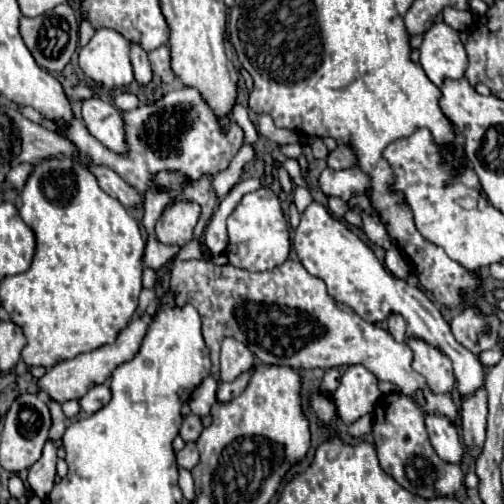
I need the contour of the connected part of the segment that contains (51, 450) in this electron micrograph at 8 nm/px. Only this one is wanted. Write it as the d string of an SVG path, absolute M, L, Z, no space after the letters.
M48 441L44 445L42 457L28 469L28 483L30 489L40 499L46 499L54 487L54 479L56 479L56 447L52 445L52 441Z

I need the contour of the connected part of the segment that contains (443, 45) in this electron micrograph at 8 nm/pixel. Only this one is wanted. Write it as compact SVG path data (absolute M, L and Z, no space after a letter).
M444 21L434 23L424 33L418 51L420 51L420 65L436 87L440 87L440 83L446 77L460 79L460 75L464 75L466 71L468 59L464 45L458 37L458 31L454 31Z

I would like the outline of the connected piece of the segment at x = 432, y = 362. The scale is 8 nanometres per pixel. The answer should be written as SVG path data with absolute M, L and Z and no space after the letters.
M408 337L406 343L414 351L414 369L426 379L428 387L434 393L452 391L454 385L452 361L438 347L418 337Z

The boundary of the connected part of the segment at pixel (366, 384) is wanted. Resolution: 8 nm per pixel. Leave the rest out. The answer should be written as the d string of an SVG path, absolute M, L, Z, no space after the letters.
M352 365L340 379L340 387L334 393L336 413L344 425L352 425L362 415L370 413L380 399L378 379L360 365Z

